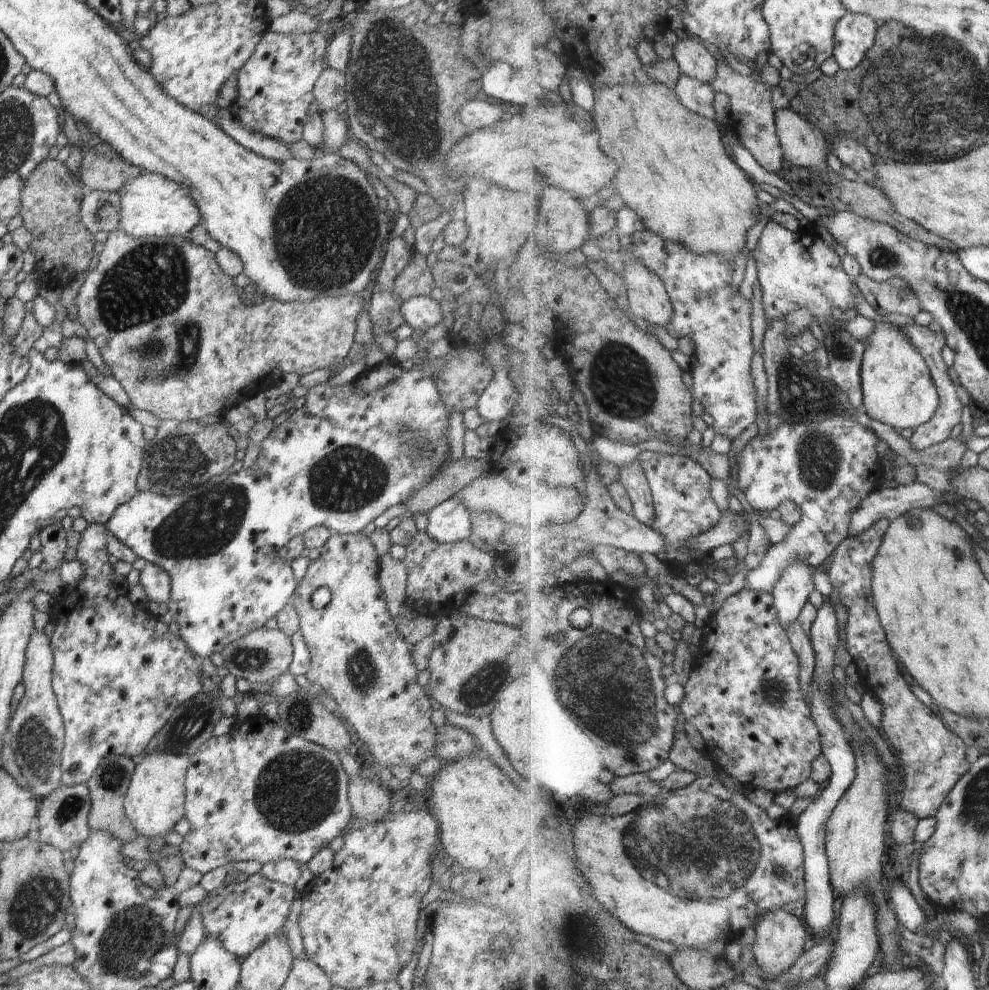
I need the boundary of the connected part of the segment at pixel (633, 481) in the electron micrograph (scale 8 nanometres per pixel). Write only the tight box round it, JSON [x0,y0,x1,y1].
[621,462,656,526]

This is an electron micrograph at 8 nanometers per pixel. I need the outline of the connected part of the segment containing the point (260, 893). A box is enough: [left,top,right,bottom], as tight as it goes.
[199,873,296,958]

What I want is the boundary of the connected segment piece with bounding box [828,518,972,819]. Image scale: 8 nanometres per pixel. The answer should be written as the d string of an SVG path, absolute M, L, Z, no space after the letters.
M883 518L874 528L866 530L860 536L848 535L835 552L828 575L833 588L849 603L850 624L846 626L848 632L846 636L848 636L848 650L856 660L857 670L864 678L870 678L872 674L880 678L882 692L886 692L888 696L888 698L882 696L886 716L886 720L882 720L882 729L898 750L898 757L904 770L904 789L901 792L899 807L916 814L919 819L925 819L938 816L944 802L951 796L952 790L963 780L963 776L970 772L972 764L967 752L969 748L967 742L947 725L937 709L934 710L936 712L934 714L912 692L908 680L900 670L900 662L894 656L894 650L886 638L886 632L878 616L872 588L873 564L892 521L893 519Z

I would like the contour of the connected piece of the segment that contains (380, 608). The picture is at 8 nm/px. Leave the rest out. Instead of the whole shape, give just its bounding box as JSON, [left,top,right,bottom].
[289,532,438,770]

